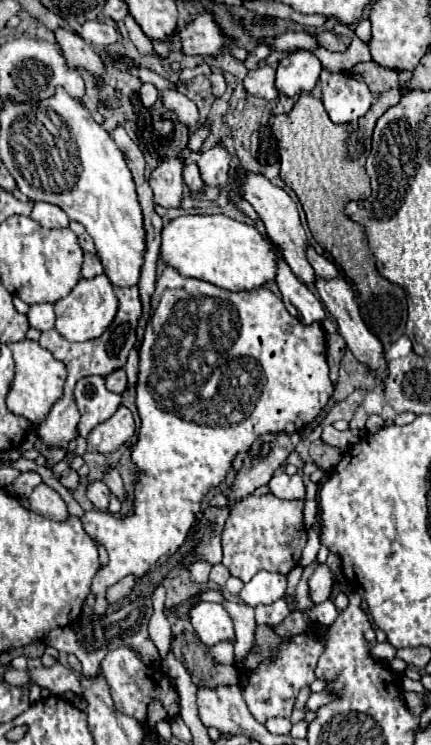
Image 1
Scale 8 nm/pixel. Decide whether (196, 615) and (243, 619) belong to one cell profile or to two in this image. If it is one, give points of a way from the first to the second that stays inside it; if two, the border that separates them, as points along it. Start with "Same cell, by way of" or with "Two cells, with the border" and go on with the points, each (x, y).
Two cells, with the border (223, 604), (224, 609), (228, 611), (234, 624), (234, 633), (236, 634), (236, 644), (234, 645)

